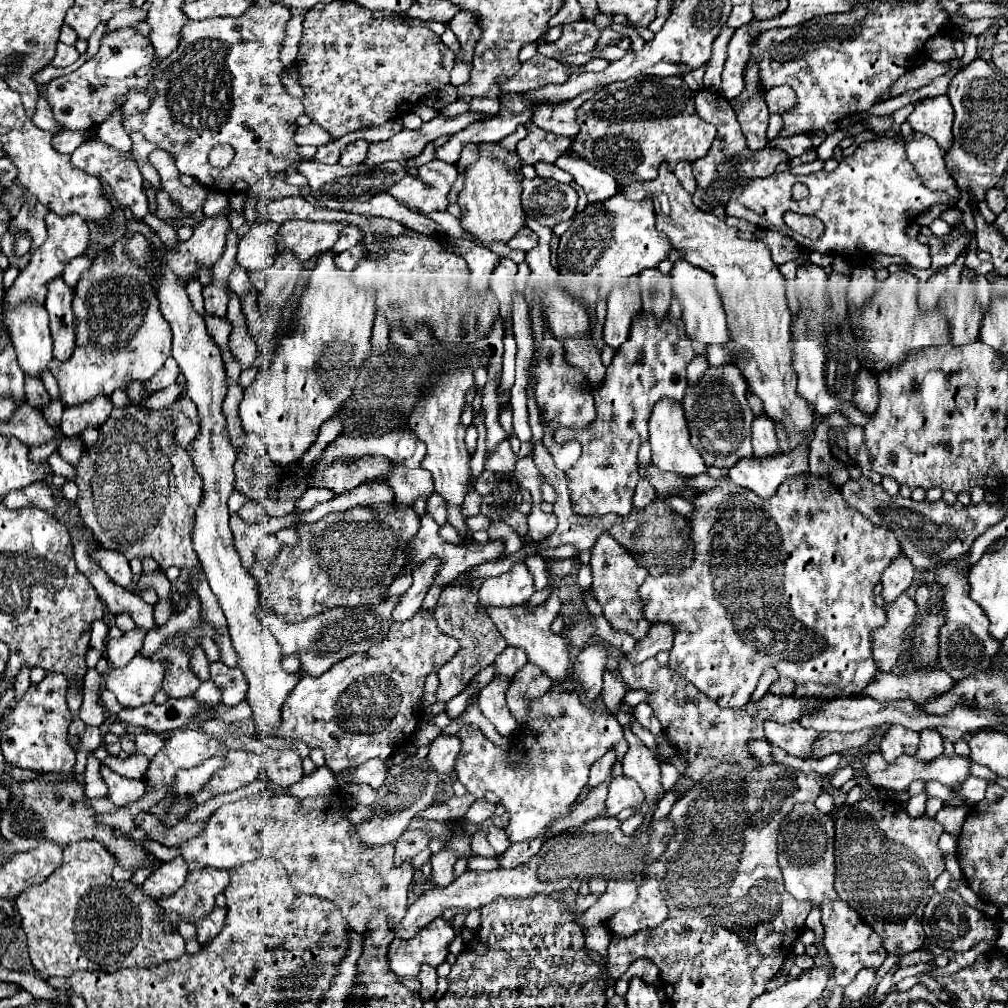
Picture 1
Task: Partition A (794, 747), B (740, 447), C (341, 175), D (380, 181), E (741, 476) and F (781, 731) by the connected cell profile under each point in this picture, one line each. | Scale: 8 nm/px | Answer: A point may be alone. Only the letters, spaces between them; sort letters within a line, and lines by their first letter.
A F
B
C D
E

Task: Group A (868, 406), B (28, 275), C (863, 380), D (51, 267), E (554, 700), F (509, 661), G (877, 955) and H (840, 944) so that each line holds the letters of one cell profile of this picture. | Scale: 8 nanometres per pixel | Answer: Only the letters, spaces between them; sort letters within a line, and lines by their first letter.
A C
B D
E
F
G H

